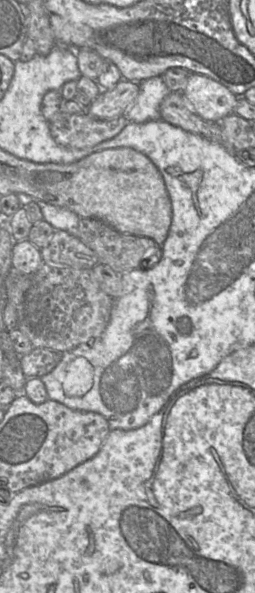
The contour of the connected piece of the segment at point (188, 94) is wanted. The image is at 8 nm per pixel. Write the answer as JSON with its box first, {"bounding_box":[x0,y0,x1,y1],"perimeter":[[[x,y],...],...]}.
{"bounding_box":[183,73,238,121],"perimeter":[[[190,73],[183,95],[189,107],[206,121],[219,121],[234,112],[238,96],[221,83]]]}

